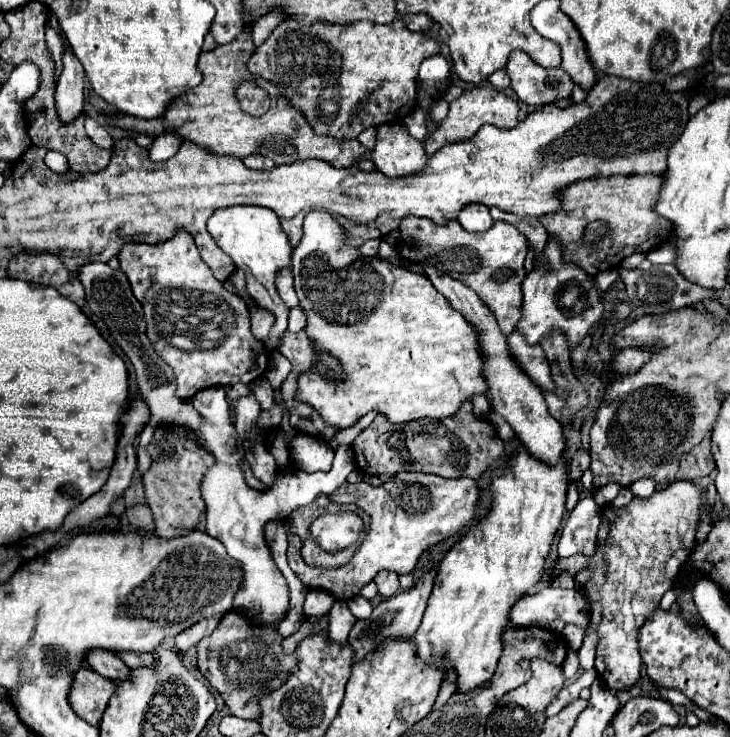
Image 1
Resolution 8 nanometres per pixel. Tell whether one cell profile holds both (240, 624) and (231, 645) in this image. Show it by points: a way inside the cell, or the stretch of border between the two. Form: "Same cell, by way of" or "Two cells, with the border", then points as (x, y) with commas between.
Same cell, by way of (237, 635)

